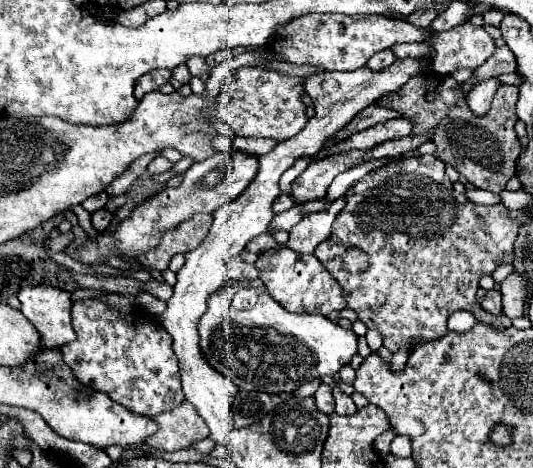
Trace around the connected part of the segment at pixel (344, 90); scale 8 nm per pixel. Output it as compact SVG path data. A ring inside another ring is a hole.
M407 57L407 59L397 59L393 67L385 71L369 71L367 67L361 67L351 73L321 71L305 77L303 87L307 95L313 99L315 115L307 121L305 129L299 135L279 143L267 155L261 155L261 171L257 173L257 179L253 179L253 187L249 187L249 191L245 191L245 195L239 195L233 203L219 207L213 213L215 221L205 241L195 251L189 251L185 255L187 261L177 271L177 285L173 287L173 297L167 301L165 313L161 315L161 323L163 329L173 337L173 351L179 359L185 399L197 407L199 415L211 429L209 437L215 443L227 445L227 435L235 429L233 413L231 413L231 403L235 395L233 395L233 383L225 379L221 373L213 371L209 363L205 363L197 339L197 319L207 311L209 295L213 295L217 289L221 289L227 283L227 257L239 255L253 237L267 231L267 225L273 219L271 203L281 193L279 177L293 165L295 159L303 155L319 153L329 135L343 129L361 109L365 109L367 105L375 103L381 95L385 95L385 91L397 91L413 75L417 75L417 59Z

